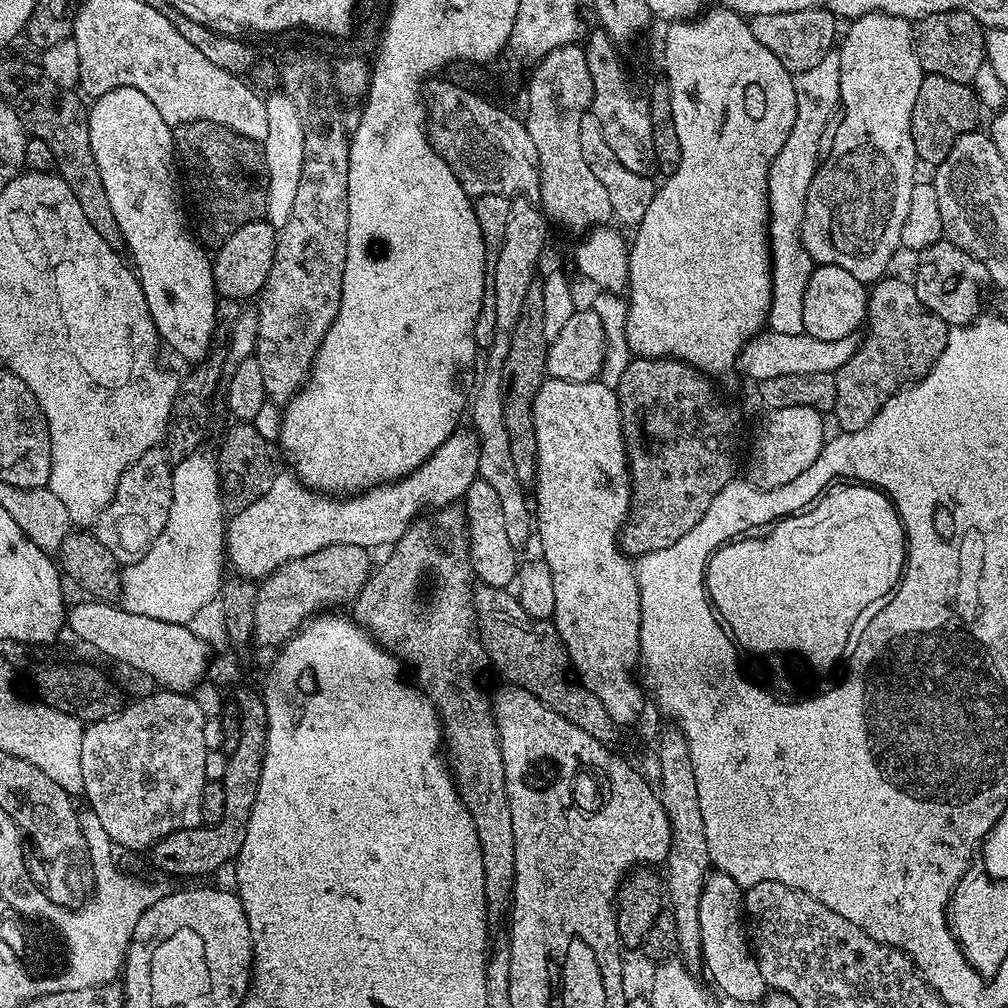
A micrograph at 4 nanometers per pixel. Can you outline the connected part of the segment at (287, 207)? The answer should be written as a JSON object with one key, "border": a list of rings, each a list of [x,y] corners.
{"border":[[[276,92],[272,97],[269,95],[265,99],[264,105],[267,123],[266,138],[262,141],[264,168],[267,172],[264,216],[273,228],[279,230],[286,226],[294,210],[294,197],[298,195],[298,181],[302,178],[302,158],[304,157],[302,118],[300,108],[291,95],[288,97]]]}

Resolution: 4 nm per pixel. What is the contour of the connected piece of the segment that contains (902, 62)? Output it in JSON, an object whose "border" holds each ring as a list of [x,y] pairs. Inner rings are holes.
{"border":[[[871,12],[865,16],[857,16],[847,27],[848,33],[845,36],[843,33],[842,43],[838,48],[840,54],[840,108],[844,117],[842,126],[838,126],[838,134],[834,134],[834,146],[830,146],[830,154],[822,157],[820,166],[816,169],[814,178],[808,187],[808,193],[804,199],[804,220],[800,223],[800,240],[816,264],[842,266],[842,270],[850,270],[854,278],[858,278],[865,286],[868,286],[881,279],[889,271],[888,263],[895,258],[896,252],[901,251],[902,222],[906,222],[906,213],[910,210],[910,190],[914,190],[914,186],[918,183],[918,176],[916,176],[918,161],[914,150],[914,138],[910,134],[910,114],[914,110],[914,98],[918,98],[918,86],[924,81],[925,73],[916,57],[914,28],[909,21],[885,12]]]}

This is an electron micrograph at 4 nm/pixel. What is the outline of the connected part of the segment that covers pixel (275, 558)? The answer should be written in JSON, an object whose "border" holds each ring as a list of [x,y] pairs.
{"border":[[[457,430],[430,454],[430,458],[422,467],[416,468],[409,476],[386,484],[377,484],[359,494],[348,494],[341,498],[336,494],[325,494],[308,488],[291,471],[277,471],[274,482],[254,506],[246,506],[246,510],[235,513],[226,524],[226,560],[231,571],[238,576],[248,577],[259,582],[269,576],[278,566],[290,562],[294,558],[302,558],[306,554],[314,554],[326,546],[349,544],[362,546],[369,550],[380,548],[383,544],[395,545],[406,534],[406,530],[416,521],[417,516],[427,513],[433,508],[444,508],[447,504],[463,501],[466,490],[479,477],[478,454],[480,443],[475,432]]]}

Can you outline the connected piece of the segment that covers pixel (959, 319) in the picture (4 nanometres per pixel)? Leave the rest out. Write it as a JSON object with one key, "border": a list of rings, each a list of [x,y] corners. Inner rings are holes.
{"border":[[[945,238],[919,253],[915,260],[914,283],[918,298],[922,298],[922,306],[938,314],[938,318],[942,318],[950,326],[971,324],[981,315],[980,299],[984,296],[984,287],[989,287],[990,281],[986,266],[982,266],[982,262],[974,258],[974,254],[954,246]]]}

